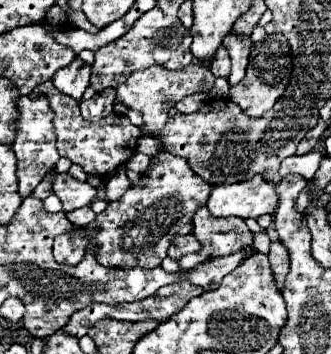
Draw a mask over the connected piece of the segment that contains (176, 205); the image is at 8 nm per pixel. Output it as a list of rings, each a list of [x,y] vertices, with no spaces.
[[[164,150],[156,156],[154,166],[140,176],[138,184],[130,186],[120,200],[108,202],[108,208],[84,226],[88,232],[86,236],[82,236],[78,230],[58,236],[54,240],[54,260],[76,266],[76,262],[82,260],[82,254],[88,250],[88,242],[92,240],[96,246],[94,258],[102,266],[156,268],[168,256],[170,242],[174,242],[178,234],[192,232],[192,216],[208,202],[210,190],[212,186],[194,174],[186,158]]]

